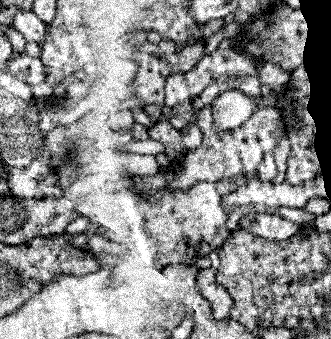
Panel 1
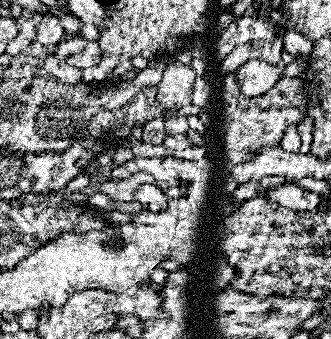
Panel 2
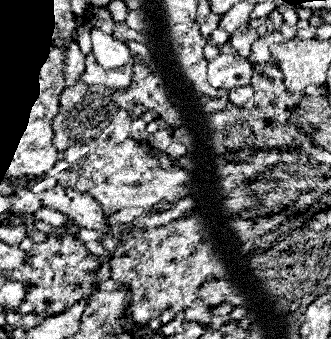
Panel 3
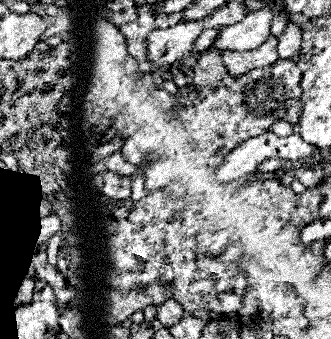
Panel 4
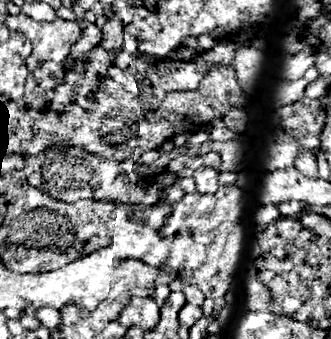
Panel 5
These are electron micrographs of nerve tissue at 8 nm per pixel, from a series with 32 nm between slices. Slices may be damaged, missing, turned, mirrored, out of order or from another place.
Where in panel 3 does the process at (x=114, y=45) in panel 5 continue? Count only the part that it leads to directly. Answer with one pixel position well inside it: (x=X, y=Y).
(x=241, y=39)

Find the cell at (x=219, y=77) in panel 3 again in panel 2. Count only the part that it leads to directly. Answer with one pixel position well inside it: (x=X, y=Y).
(x=78, y=52)

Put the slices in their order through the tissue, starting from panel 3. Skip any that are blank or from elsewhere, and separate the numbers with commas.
3, 4, 5, 2, 1

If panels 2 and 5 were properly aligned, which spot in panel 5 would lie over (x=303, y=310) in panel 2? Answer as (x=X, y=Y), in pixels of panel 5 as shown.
(x=316, y=337)

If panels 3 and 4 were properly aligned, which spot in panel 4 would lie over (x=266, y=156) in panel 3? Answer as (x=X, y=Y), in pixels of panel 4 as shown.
(x=53, y=126)

